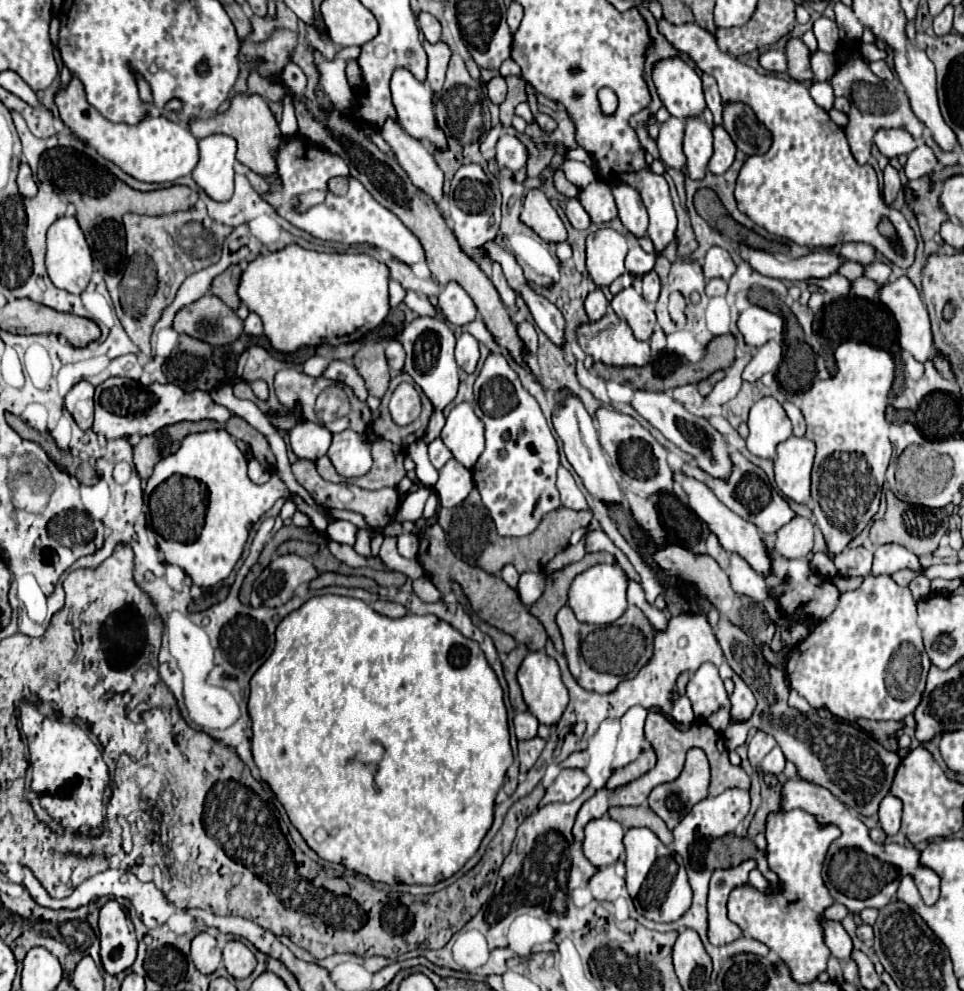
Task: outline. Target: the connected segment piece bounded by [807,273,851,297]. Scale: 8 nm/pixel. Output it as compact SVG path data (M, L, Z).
M831 275L829 279L811 279L807 283L815 283L819 287L823 287L829 295L835 295L835 297L843 297L847 293L851 293L851 281L845 279L843 275Z

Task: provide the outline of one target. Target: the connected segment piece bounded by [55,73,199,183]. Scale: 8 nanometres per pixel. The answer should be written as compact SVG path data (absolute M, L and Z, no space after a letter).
M71 73L71 81L61 85L55 93L55 105L59 109L59 117L73 137L83 141L87 147L93 147L107 161L121 167L127 175L147 181L147 183L173 183L179 177L191 175L193 167L199 159L197 139L191 131L179 123L169 121L159 115L145 115L137 125L127 123L111 123L107 121L93 105L89 105L85 97L85 89L81 81Z

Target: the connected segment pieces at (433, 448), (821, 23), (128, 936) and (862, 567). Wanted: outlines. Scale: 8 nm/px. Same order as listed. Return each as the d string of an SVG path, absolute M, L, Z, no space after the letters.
M439 437L429 443L429 459L435 469L441 469L451 457L453 457L453 453L445 447L445 443Z
M819 17L815 23L813 23L813 33L819 41L819 51L825 51L825 53L835 53L841 45L839 41L839 31L837 31L837 25L833 19L827 19L827 17Z
M107 901L99 913L101 963L109 975L129 969L137 955L135 929L125 909L115 901Z
M857 547L857 549L845 549L843 553L833 557L835 567L841 575L853 579L853 577L865 577L869 575L869 567L873 561L873 553L865 547Z

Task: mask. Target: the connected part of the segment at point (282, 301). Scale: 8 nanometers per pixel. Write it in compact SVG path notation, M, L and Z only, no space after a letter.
M299 245L259 255L241 275L239 297L263 319L265 335L281 353L303 345L341 345L361 339L389 313L389 269L365 253L317 253Z

